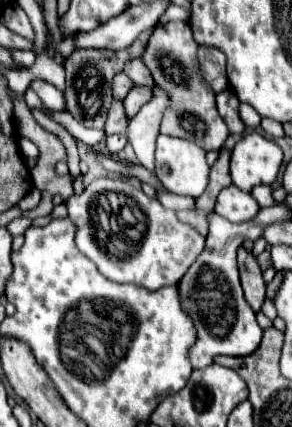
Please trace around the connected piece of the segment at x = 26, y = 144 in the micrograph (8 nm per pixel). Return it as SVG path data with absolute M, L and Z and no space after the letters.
M18 137L18 146L20 147L20 152L26 158L38 159L39 149L30 140L28 140L24 137Z

